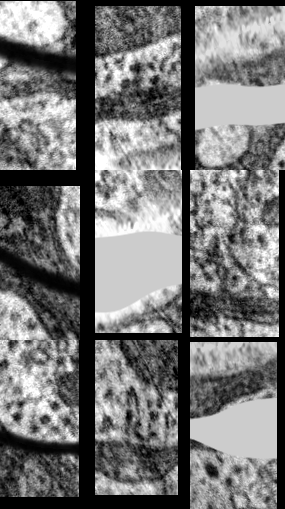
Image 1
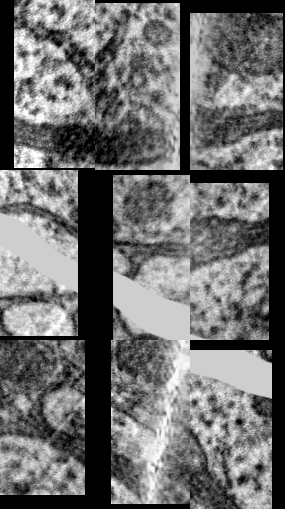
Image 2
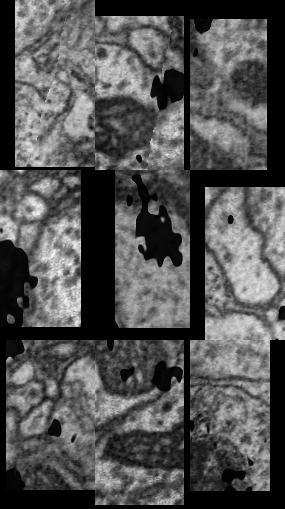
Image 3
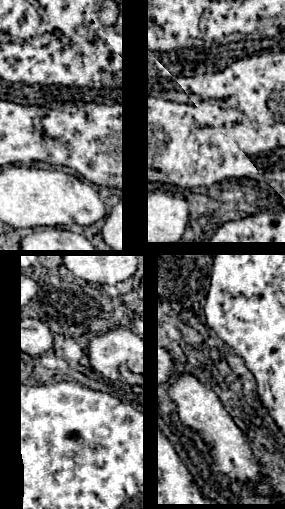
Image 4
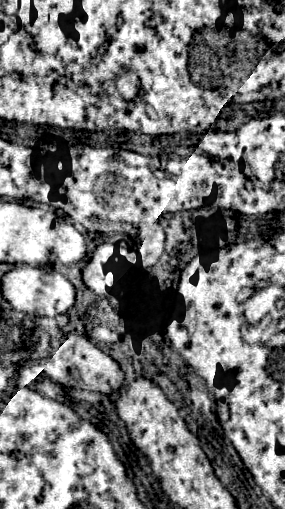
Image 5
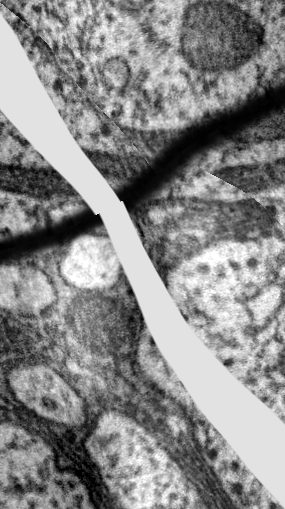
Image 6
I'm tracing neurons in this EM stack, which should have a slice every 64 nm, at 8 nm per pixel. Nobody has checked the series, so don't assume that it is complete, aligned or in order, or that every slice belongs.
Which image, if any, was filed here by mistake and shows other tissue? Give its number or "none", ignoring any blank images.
3

